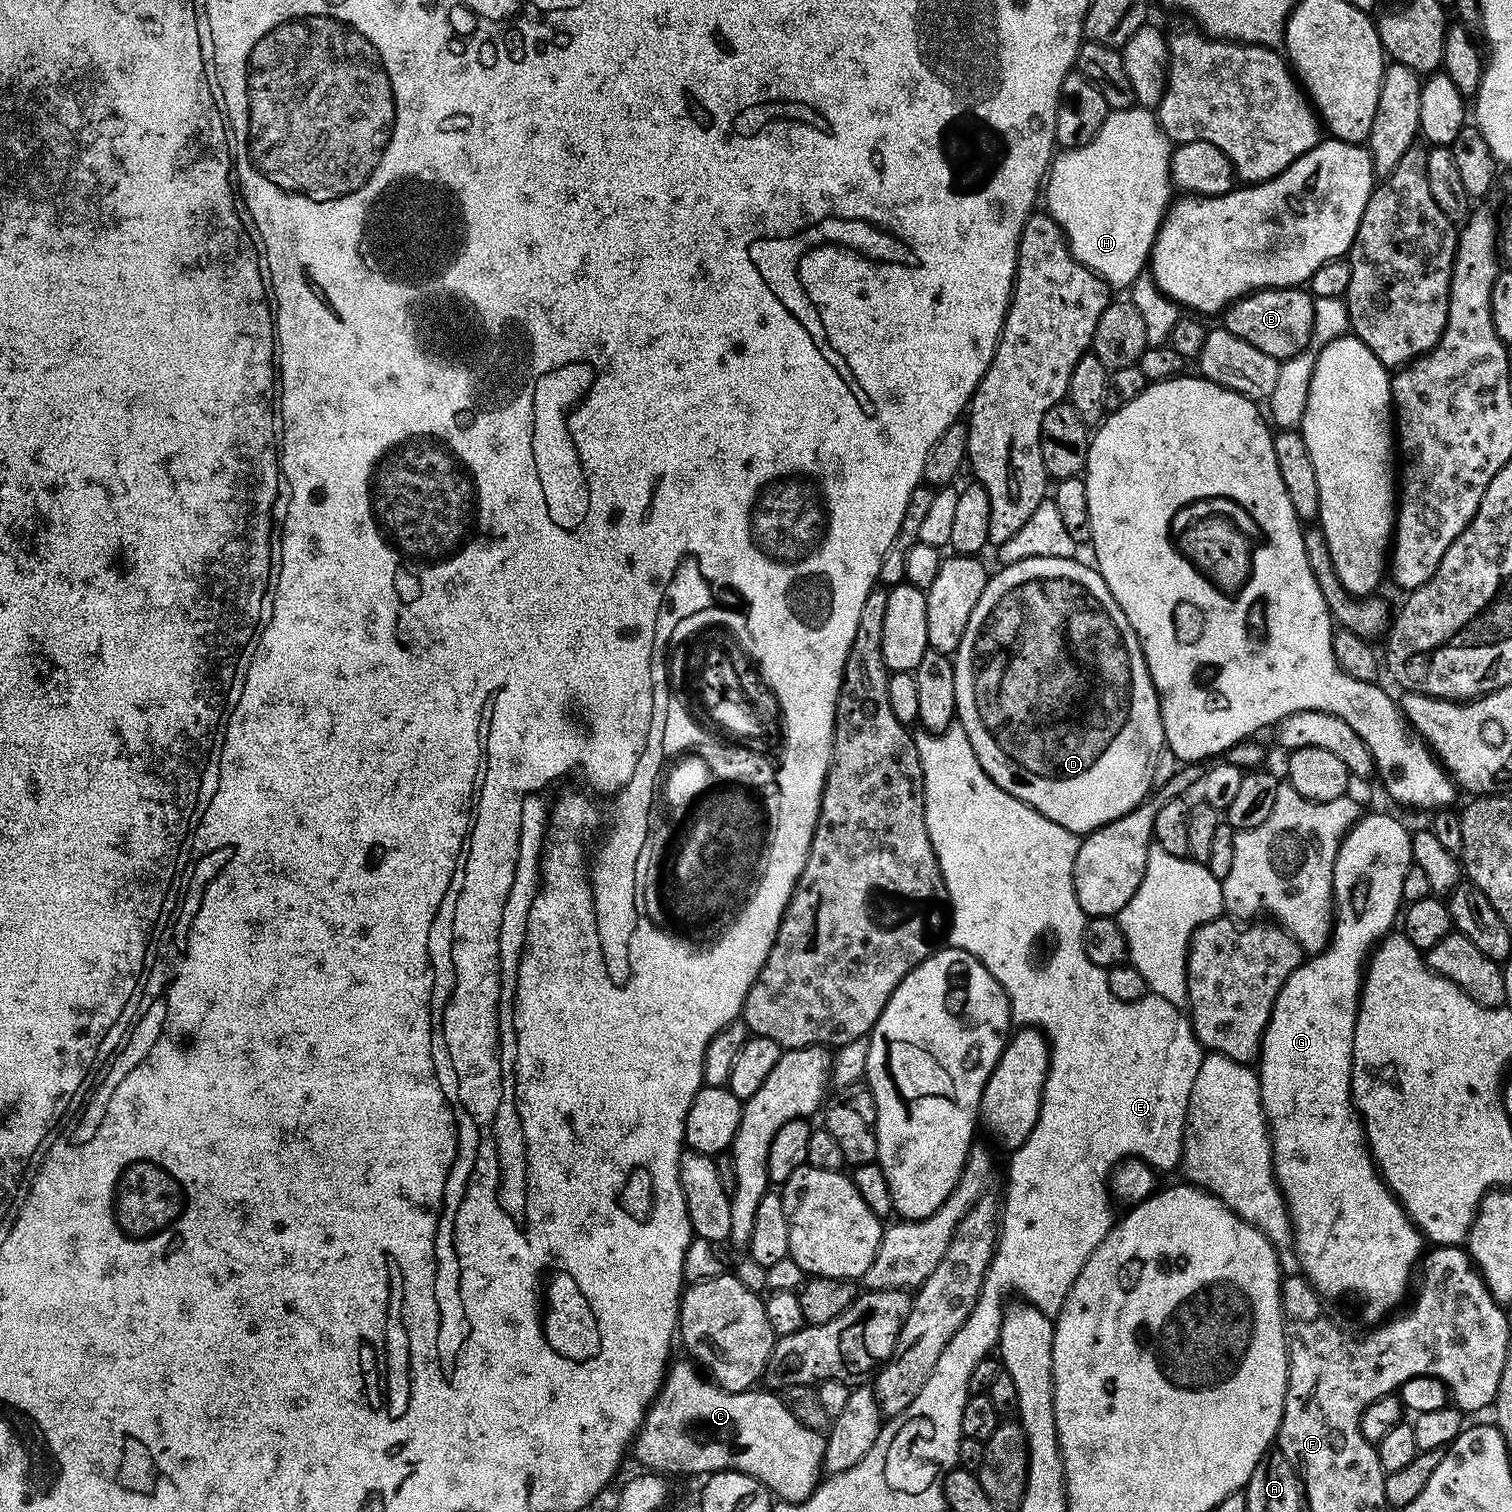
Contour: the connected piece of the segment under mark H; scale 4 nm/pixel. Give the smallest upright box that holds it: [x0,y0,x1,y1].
[1042,106,1174,289]

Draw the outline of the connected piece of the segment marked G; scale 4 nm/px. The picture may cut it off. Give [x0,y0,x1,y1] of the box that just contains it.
[1258,814,1426,1322]

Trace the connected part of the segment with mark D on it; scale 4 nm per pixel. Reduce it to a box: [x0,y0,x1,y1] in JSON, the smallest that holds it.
[952,558,1165,834]

